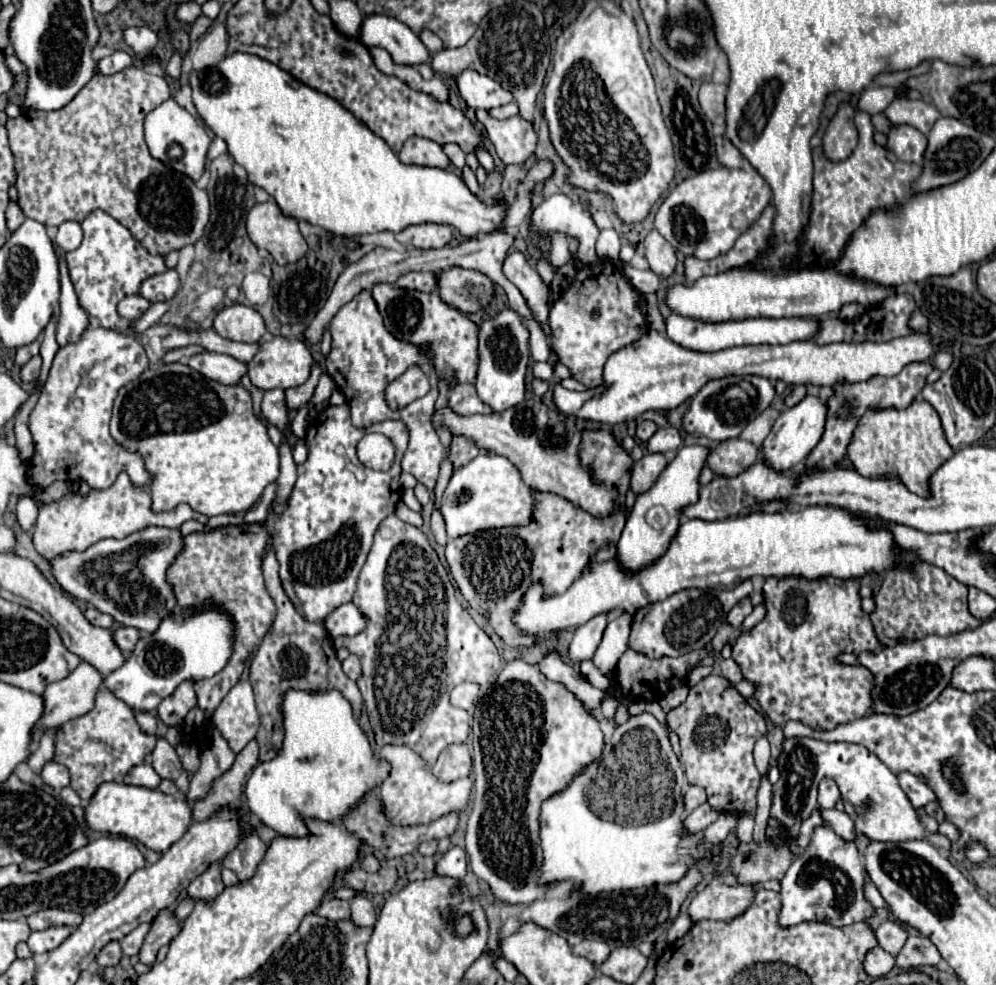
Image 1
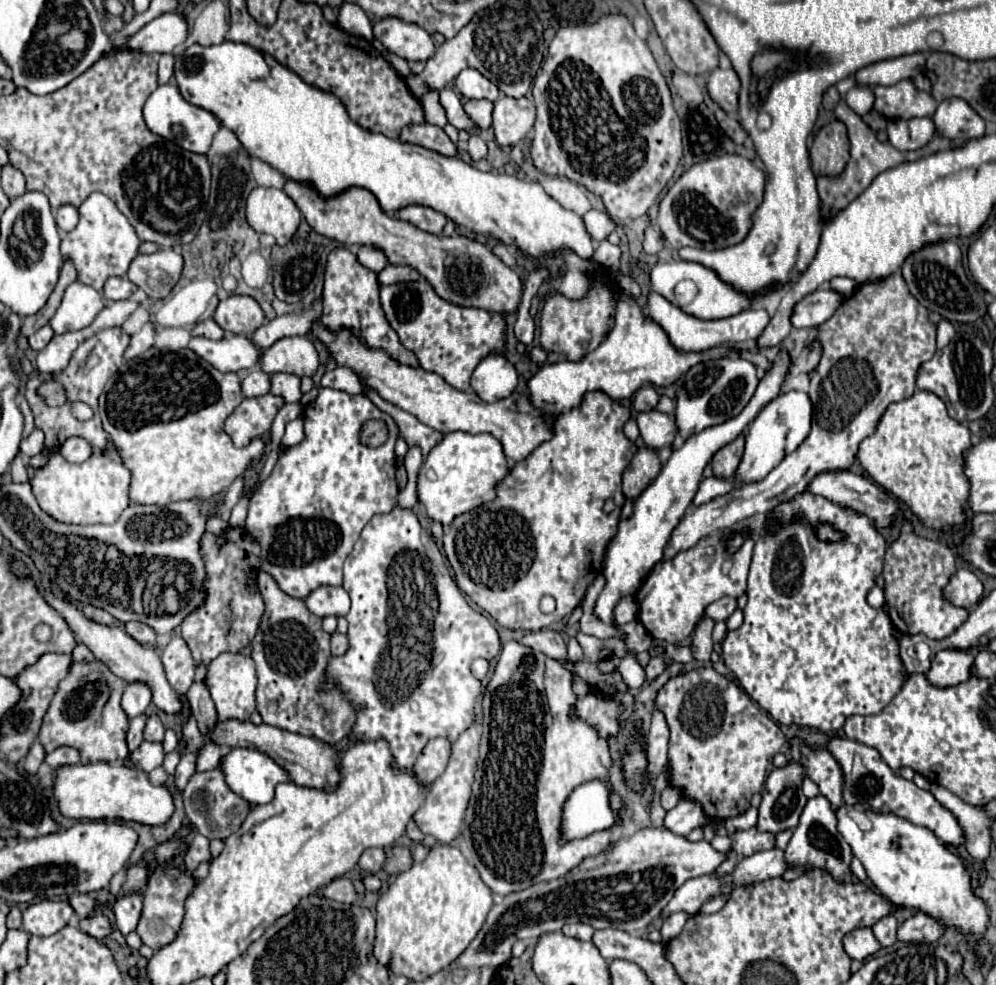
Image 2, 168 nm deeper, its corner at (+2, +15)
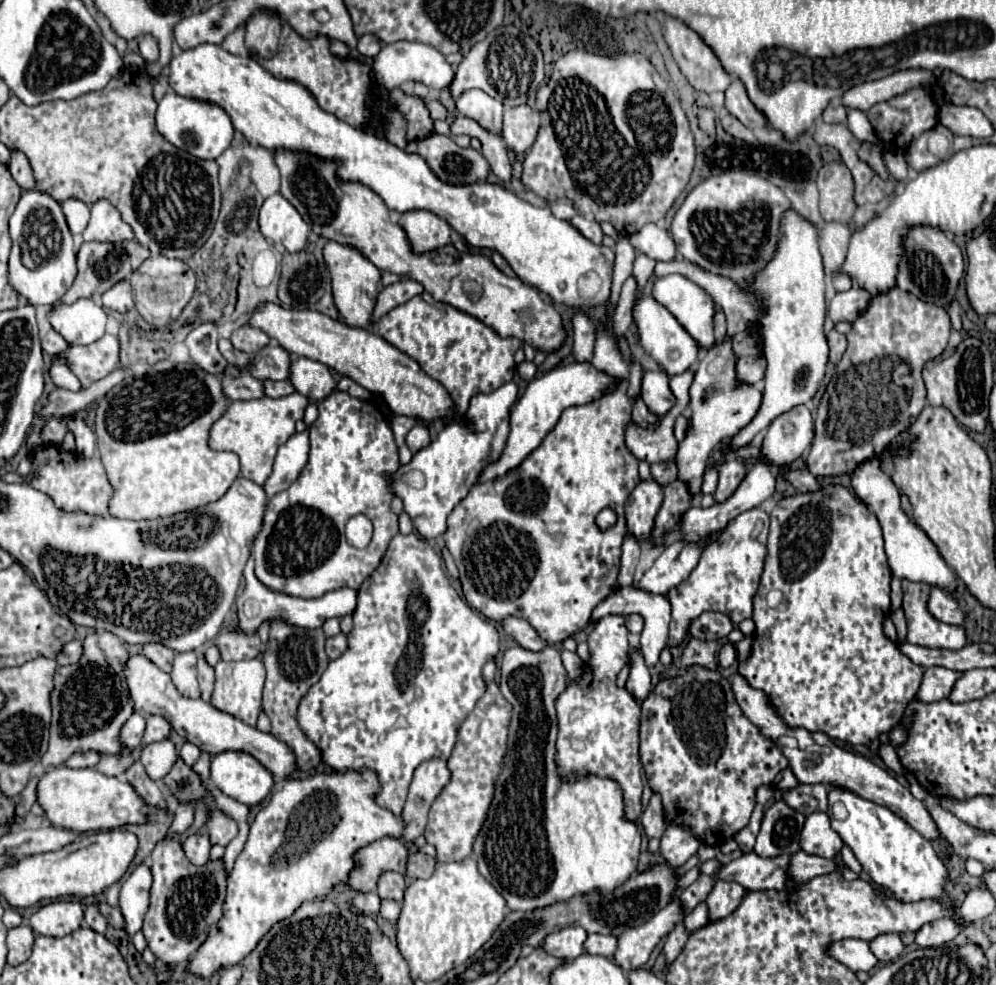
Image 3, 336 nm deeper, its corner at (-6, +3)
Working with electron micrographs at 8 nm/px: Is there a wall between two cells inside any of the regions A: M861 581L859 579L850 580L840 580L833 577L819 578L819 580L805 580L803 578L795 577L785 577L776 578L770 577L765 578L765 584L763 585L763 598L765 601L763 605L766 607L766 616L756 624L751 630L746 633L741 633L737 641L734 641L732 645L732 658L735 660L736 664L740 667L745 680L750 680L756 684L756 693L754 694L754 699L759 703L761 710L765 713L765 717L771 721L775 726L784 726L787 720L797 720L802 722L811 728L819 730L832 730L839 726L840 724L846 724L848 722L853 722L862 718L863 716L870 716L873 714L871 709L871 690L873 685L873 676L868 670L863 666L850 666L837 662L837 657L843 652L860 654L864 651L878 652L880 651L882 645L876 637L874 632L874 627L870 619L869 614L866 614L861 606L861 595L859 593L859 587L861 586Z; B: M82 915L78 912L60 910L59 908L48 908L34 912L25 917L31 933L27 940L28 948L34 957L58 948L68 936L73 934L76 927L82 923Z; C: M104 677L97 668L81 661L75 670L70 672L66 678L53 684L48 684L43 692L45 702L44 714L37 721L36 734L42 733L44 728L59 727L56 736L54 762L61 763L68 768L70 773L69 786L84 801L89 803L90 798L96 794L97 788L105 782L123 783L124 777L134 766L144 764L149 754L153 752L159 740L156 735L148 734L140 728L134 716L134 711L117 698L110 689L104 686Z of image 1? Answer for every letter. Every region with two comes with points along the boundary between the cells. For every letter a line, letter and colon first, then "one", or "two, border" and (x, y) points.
A: one
B: two, border (75, 927), (73, 925), (61, 924), (31, 931)
C: two, border (102, 684), (96, 692), (95, 703), (91, 709), (58, 726)

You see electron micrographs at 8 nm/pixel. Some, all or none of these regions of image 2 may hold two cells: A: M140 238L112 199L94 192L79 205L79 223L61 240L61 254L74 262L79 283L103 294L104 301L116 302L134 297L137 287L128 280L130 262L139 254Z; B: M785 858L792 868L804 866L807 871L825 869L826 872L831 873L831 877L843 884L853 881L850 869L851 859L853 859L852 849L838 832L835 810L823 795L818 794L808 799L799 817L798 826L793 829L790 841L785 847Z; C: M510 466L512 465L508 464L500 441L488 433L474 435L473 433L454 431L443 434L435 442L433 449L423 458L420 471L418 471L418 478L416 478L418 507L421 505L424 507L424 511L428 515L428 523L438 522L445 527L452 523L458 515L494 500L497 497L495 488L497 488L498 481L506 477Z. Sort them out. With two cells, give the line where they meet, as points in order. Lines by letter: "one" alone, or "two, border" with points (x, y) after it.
A: two, border (126, 276), (111, 276), (103, 284), (101, 292)
B: one
C: one

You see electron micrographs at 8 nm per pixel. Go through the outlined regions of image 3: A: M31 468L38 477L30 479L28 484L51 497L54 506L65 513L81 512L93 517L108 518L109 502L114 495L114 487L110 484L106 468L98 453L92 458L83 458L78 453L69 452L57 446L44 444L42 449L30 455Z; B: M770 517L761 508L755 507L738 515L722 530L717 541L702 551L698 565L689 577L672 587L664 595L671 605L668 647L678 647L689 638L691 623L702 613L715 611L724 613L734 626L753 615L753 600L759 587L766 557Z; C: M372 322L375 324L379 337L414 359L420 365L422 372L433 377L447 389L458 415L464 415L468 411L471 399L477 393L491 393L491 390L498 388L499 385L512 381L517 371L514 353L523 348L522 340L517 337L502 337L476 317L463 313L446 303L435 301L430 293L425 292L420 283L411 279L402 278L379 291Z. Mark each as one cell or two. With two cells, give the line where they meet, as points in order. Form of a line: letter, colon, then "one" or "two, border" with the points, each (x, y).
A: one
B: one
C: two, border (425, 292), (394, 306), (374, 323)

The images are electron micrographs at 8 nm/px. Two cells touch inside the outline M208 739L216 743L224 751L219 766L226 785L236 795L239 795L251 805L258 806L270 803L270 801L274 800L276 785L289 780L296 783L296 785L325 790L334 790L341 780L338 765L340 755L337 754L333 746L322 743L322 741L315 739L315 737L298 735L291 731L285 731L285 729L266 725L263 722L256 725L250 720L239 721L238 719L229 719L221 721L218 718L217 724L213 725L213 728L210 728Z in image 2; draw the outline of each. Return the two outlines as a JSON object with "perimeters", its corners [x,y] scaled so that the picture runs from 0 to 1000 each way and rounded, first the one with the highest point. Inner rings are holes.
{"perimeters":[[[[218,730],[218,735],[211,739],[209,750],[222,758],[224,762],[237,758],[256,760],[267,768],[273,770],[277,776],[290,786],[290,792],[297,797],[307,798],[316,801],[335,802],[342,792],[340,781],[341,766],[334,757],[316,750],[316,748],[306,748],[286,742],[273,736],[262,734],[257,736],[253,732],[240,732],[230,730],[222,732]]],[[[237,758],[225,762],[220,778],[227,797],[252,817],[271,815],[275,812],[277,797],[290,793],[290,786],[285,781],[256,760]]]]}

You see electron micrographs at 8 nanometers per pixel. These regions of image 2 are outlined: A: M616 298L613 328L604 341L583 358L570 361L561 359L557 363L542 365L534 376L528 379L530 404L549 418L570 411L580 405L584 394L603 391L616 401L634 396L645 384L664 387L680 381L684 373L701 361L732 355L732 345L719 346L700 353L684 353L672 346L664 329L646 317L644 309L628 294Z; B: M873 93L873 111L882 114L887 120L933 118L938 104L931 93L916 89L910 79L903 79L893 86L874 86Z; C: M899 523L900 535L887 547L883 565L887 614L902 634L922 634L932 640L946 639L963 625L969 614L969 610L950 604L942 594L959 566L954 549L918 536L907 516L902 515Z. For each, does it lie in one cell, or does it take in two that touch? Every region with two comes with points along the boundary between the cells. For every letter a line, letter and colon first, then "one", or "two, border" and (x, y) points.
A: one
B: one
C: one

